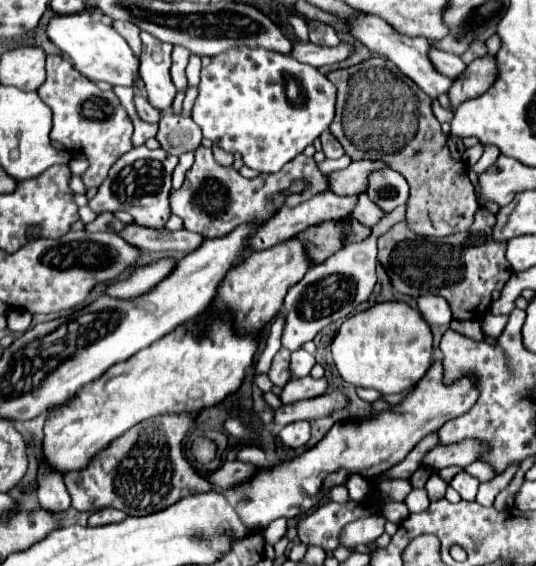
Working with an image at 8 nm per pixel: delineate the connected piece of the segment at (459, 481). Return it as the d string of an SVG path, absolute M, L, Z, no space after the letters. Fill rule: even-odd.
M459 472L459 474L451 480L451 486L461 494L463 500L475 500L477 488L479 488L479 480L473 478L473 476L467 474L467 472Z

